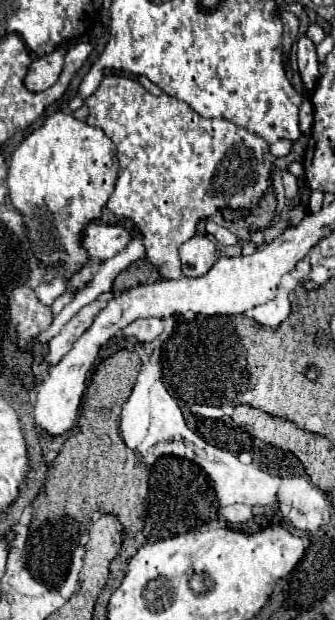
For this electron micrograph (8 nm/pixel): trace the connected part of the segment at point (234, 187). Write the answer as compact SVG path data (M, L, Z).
M118 74L106 76L98 90L84 102L90 108L86 122L90 126L102 128L104 134L116 144L118 178L106 208L116 216L130 218L138 226L142 244L146 248L146 260L164 280L176 280L182 276L178 250L194 236L198 220L210 218L224 208L252 210L252 206L260 202L260 194L264 194L264 190L270 186L270 168L274 162L270 146L258 134L248 132L242 126L228 122L226 118L202 118L190 110L186 102L180 102L168 94L154 96L146 92L138 80Z

